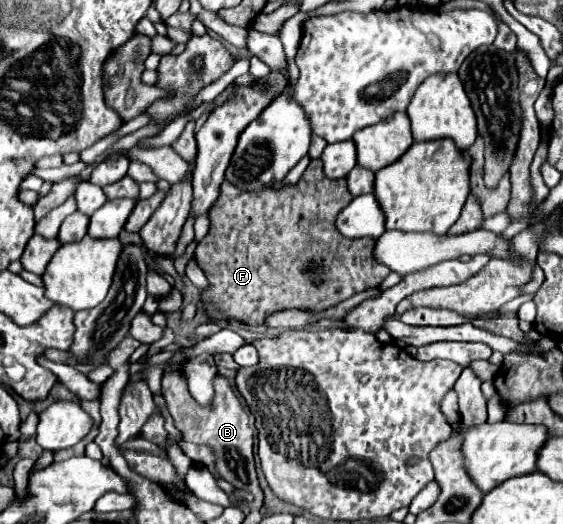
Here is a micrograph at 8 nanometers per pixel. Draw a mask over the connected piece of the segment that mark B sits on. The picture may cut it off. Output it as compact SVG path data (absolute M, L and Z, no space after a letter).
M172 367L172 373L162 377L162 397L166 399L166 407L174 419L174 427L182 433L182 439L192 441L192 443L210 445L218 455L218 461L216 461L218 475L224 481L232 483L236 489L250 491L256 499L260 495L264 501L264 493L260 489L256 467L254 467L254 430L249 427L248 411L242 409L230 383L218 375L216 377L216 399L212 401L212 407L196 407L196 403L192 403L192 397L188 395L188 387L184 387L184 379L180 379L180 375L176 375L176 369Z

